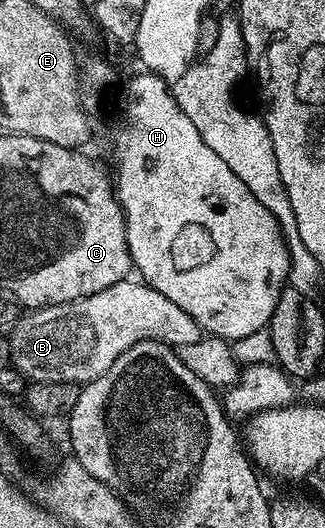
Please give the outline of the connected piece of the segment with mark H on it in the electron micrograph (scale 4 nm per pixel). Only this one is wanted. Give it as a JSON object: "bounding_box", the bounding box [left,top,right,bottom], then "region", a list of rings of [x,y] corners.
{"bounding_box":[112,73,290,344],"region":[[[141,73],[127,84],[126,91],[122,94],[122,127],[114,134],[114,166],[112,165],[112,181],[118,203],[122,205],[122,214],[126,218],[126,239],[133,269],[136,274],[138,270],[137,277],[160,292],[160,296],[168,296],[168,300],[172,300],[176,308],[184,308],[184,312],[188,312],[188,316],[192,316],[192,320],[196,320],[196,324],[200,324],[207,335],[238,344],[241,338],[250,338],[261,330],[263,333],[269,327],[270,317],[287,285],[286,277],[290,271],[286,241],[280,232],[276,216],[272,216],[272,212],[268,212],[268,208],[264,208],[264,204],[260,204],[260,200],[256,200],[256,196],[252,196],[248,188],[244,188],[244,180],[240,180],[240,176],[236,176],[236,172],[232,172],[232,168],[228,168],[228,164],[224,164],[224,160],[220,160],[220,156],[216,156],[216,152],[212,152],[212,148],[204,144],[200,132],[196,132],[196,124],[192,124],[192,120],[188,120],[188,116],[176,104],[166,79],[159,74]]]}

